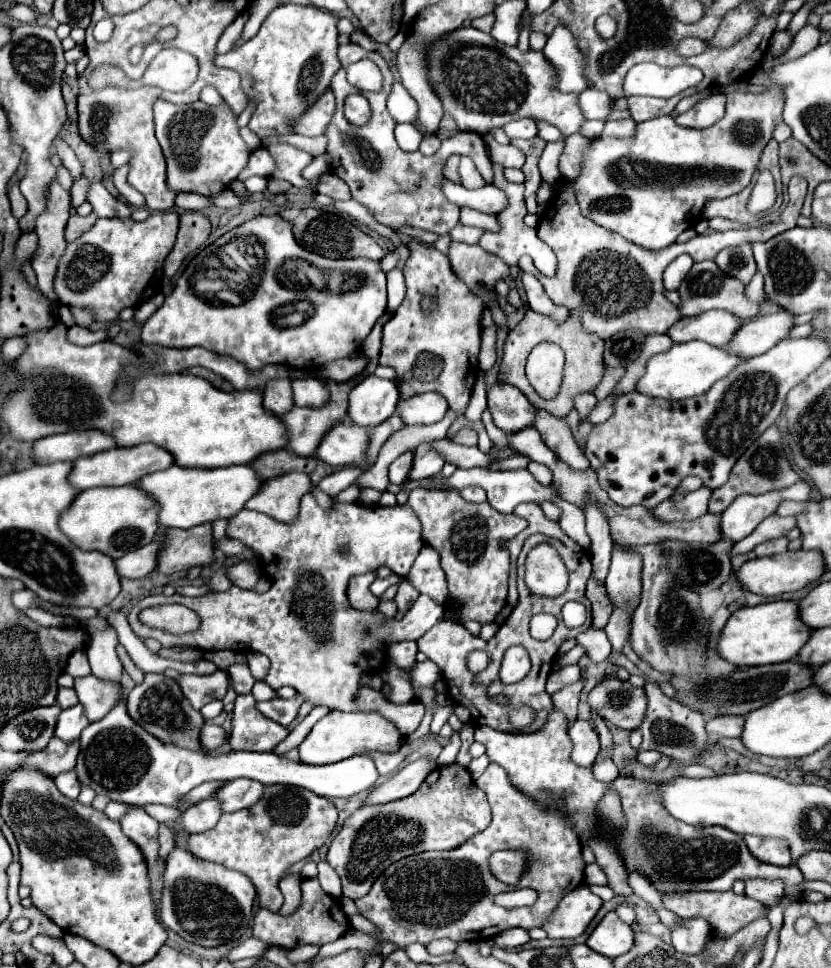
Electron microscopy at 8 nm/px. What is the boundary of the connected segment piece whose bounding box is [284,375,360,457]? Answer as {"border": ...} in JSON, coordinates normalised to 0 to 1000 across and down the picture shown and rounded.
{"border":[[[380,387],[380,392],[385,392],[385,394],[392,398],[392,402],[397,404],[397,414],[395,414],[395,418],[383,420],[383,423],[375,423],[375,420],[354,420],[354,423],[349,423],[349,427],[342,429],[342,437],[344,437],[347,449],[349,449],[347,464],[351,464],[356,470],[366,470],[366,472],[378,470],[380,464],[383,464],[383,460],[385,460],[385,456],[387,456],[387,451],[390,451],[402,439],[407,439],[407,437],[414,435],[414,431],[419,429],[419,408],[421,408],[424,400],[433,394],[433,392],[428,389],[426,394],[402,396],[402,394],[387,392],[385,387]]]}

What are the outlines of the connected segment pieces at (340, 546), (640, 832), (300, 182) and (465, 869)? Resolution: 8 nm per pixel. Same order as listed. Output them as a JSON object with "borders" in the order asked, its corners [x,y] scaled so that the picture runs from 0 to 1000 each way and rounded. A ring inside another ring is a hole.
{"borders":[[[[368,509],[361,518],[361,530],[356,538],[351,540],[339,540],[330,538],[327,534],[310,530],[310,528],[298,528],[291,526],[286,532],[274,536],[274,546],[272,546],[277,557],[286,557],[294,563],[308,567],[315,575],[318,588],[327,598],[327,606],[320,613],[306,613],[306,611],[291,611],[286,606],[279,606],[270,613],[253,613],[243,617],[221,617],[221,615],[181,615],[166,621],[156,635],[154,644],[159,652],[166,658],[185,658],[188,662],[195,664],[195,668],[212,668],[212,666],[226,666],[233,670],[243,673],[255,673],[255,670],[279,670],[279,673],[308,673],[318,675],[327,689],[325,689],[325,699],[318,704],[327,712],[337,712],[342,708],[354,710],[359,716],[366,716],[366,720],[380,728],[392,728],[397,732],[409,732],[409,735],[424,735],[424,732],[438,732],[438,735],[455,735],[462,741],[469,741],[469,745],[477,747],[479,755],[484,759],[496,757],[503,753],[508,741],[510,741],[510,728],[505,724],[496,724],[491,728],[472,728],[465,724],[460,716],[452,712],[438,708],[433,710],[431,704],[438,695],[443,693],[455,693],[460,691],[465,683],[465,668],[477,662],[489,662],[489,660],[505,660],[517,648],[532,642],[534,637],[534,627],[525,625],[515,615],[503,617],[503,621],[496,625],[496,629],[484,637],[467,642],[457,631],[452,633],[440,633],[440,631],[428,631],[421,627],[419,617],[416,617],[416,604],[419,598],[428,592],[440,592],[451,590],[460,584],[467,584],[468,588],[487,596],[501,577],[501,571],[508,567],[510,559],[505,557],[508,553],[508,542],[498,528],[491,522],[477,522],[477,524],[457,524],[457,522],[428,522],[428,520],[407,520],[402,518],[400,528],[390,528],[375,509]],[[197,623],[217,623],[236,631],[241,637],[241,648],[236,652],[229,652],[224,656],[207,656],[200,652],[190,652],[185,648],[173,646],[166,635],[176,627],[185,625],[197,625]]],[[[744,803],[741,815],[748,825],[753,842],[753,854],[741,865],[746,883],[753,889],[756,900],[768,898],[777,902],[794,923],[811,920],[878,920],[886,908],[943,908],[945,925],[961,925],[968,906],[958,894],[939,896],[912,889],[898,875],[893,863],[874,854],[838,854],[809,846],[792,823],[792,811],[797,807],[777,807],[765,803]]],[[[325,148],[325,150],[320,150],[320,154],[325,156],[325,160],[332,166],[332,175],[327,179],[330,185],[342,185],[342,187],[351,189],[354,193],[368,193],[368,195],[383,193],[383,183],[375,187],[368,187],[363,183],[363,175],[375,168],[373,158],[356,154],[347,148]]],[[[590,788],[582,801],[573,805],[573,811],[585,819],[592,834],[592,848],[580,861],[566,865],[549,877],[510,879],[472,892],[450,910],[445,923],[428,929],[433,943],[457,960],[448,964],[448,968],[489,978],[493,974],[513,976],[532,968],[570,972],[592,970],[614,958],[652,958],[657,951],[655,947],[667,943],[679,923],[693,918],[703,910],[705,892],[700,887],[698,867],[674,838],[669,840],[662,832],[650,832],[647,827],[640,830],[614,809],[609,796],[597,788]],[[597,877],[635,879],[638,894],[623,914],[609,914],[592,904],[587,885]],[[628,916],[647,920],[647,931],[640,937],[606,939],[594,933],[594,925]]]]}

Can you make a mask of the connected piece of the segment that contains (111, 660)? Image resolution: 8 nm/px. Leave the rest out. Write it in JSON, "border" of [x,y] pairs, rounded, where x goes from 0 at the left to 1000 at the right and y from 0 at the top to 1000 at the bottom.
{"border":[[[128,646],[125,650],[108,654],[103,673],[106,673],[111,697],[120,701],[135,701],[140,706],[144,704],[147,685],[140,677],[140,666],[142,666],[142,656],[135,646]]]}

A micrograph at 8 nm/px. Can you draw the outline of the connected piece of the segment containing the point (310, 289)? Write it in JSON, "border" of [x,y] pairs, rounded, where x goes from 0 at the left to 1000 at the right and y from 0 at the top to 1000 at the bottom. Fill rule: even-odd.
{"border":[[[310,222],[296,228],[232,270],[200,311],[191,302],[164,318],[161,331],[173,335],[173,352],[214,361],[243,356],[286,371],[301,383],[325,375],[351,377],[351,371],[356,381],[383,381],[395,373],[433,363],[450,334],[465,321],[465,282],[457,270],[438,265],[392,268],[371,261],[356,253],[349,232],[335,222]],[[274,251],[306,251],[303,280],[277,280],[267,274],[265,257]],[[354,325],[366,325],[366,334],[354,336]]]}

